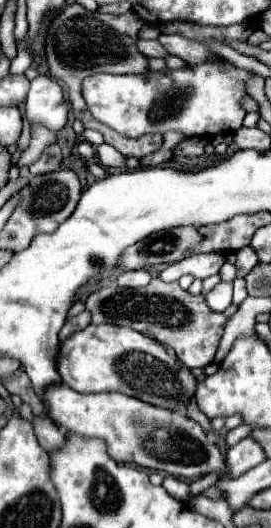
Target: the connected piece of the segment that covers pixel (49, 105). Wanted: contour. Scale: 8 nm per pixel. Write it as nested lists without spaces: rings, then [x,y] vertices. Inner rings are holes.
[[[38,75],[26,97],[26,117],[52,131],[60,131],[68,119],[68,101],[60,83],[48,75]]]

